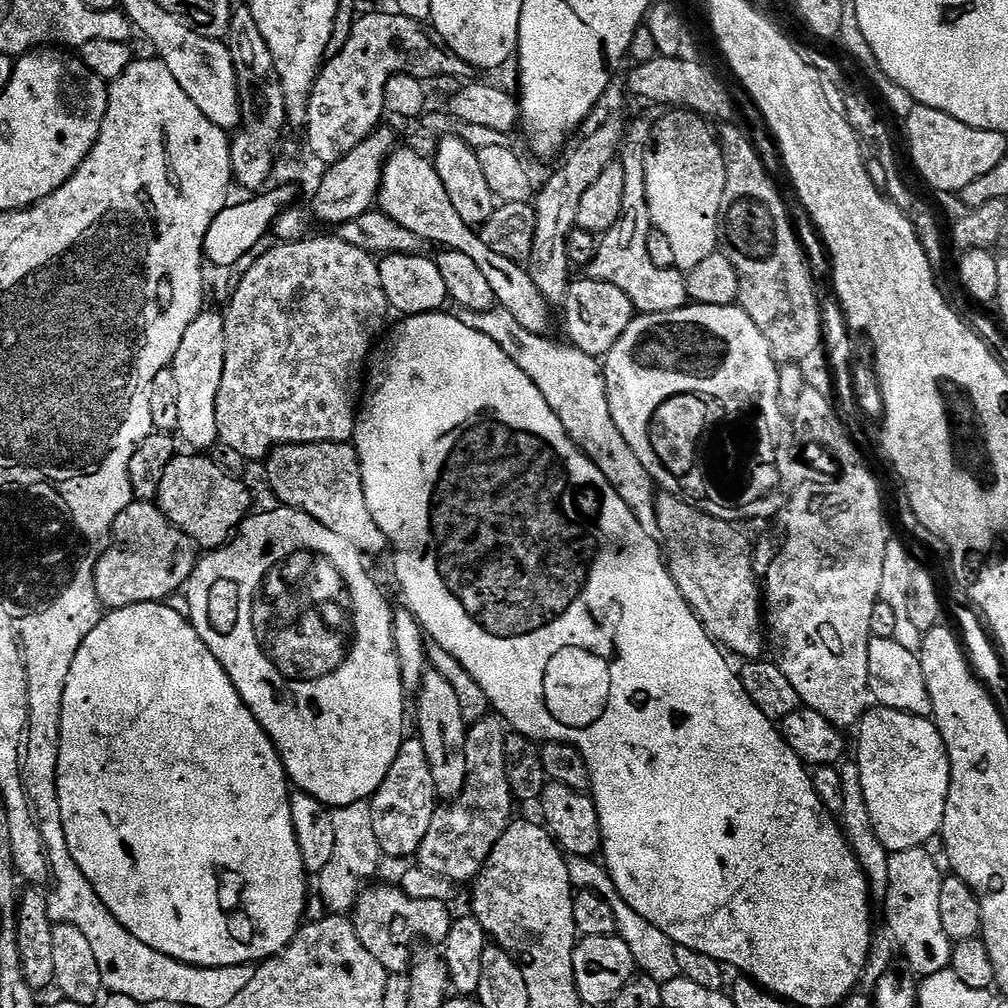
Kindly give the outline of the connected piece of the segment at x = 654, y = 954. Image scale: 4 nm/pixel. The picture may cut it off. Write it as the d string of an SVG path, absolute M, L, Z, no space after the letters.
M568 856L567 861L573 889L597 892L608 903L610 910L614 910L616 935L622 938L622 942L626 942L626 946L630 946L630 954L634 954L637 969L661 985L679 976L678 954L676 953L678 946L670 937L662 934L662 930L658 930L658 926L654 926L654 922L646 922L646 918L642 918L642 914L638 914L638 910L634 910L620 897L608 869L604 867L603 863L587 856Z

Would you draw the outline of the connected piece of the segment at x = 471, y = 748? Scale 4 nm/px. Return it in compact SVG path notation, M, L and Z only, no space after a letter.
M487 714L469 727L466 782L455 800L437 807L434 822L430 822L430 830L426 830L426 838L422 838L418 853L419 867L430 874L451 882L475 881L486 858L490 858L490 850L494 850L498 838L502 838L509 824L513 823L514 797L506 778L505 735L506 725L495 714Z

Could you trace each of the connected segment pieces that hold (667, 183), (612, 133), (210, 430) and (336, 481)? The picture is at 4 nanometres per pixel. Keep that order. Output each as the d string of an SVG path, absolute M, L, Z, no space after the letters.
M668 110L653 127L652 142L645 158L646 194L649 212L655 231L666 234L674 249L676 267L687 270L698 266L712 252L717 251L720 238L720 207L722 194L726 190L726 162L724 151L715 131L711 132L709 121L695 112L687 110Z
M610 118L604 121L597 130L592 131L568 156L564 164L545 182L542 190L537 191L534 198L534 207L536 209L535 236L532 239L531 254L526 262L528 273L534 280L539 292L547 303L554 308L563 307L566 302L568 287L572 281L572 274L569 269L572 268L571 260L568 256L567 238L577 225L577 214L579 203L582 197L590 190L590 186L598 180L598 177L606 166L615 163L619 155L619 148L622 145L625 131L625 121L618 118Z
M202 310L186 334L182 334L182 343L178 354L171 362L172 373L178 386L178 426L179 439L189 444L192 450L208 450L219 441L218 422L216 421L216 403L218 386L222 386L222 366L226 366L226 334L224 318L219 311Z
M282 444L272 449L266 457L268 464L268 484L277 496L279 503L285 508L297 508L314 518L326 530L338 534L338 538L350 542L362 554L376 556L387 547L387 540L378 530L374 518L370 514L370 506L366 506L366 494L362 486L360 459L355 447L347 444Z

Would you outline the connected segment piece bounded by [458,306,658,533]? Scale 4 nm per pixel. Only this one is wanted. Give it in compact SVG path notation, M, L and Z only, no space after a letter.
M499 306L481 312L462 308L458 315L466 326L478 330L478 334L486 334L486 338L494 338L494 342L506 350L518 370L522 370L522 374L526 374L526 378L542 390L542 398L550 402L550 410L558 414L568 437L592 459L602 474L606 474L614 490L618 490L618 498L622 498L622 502L630 506L634 518L638 518L642 530L655 533L658 492L646 474L646 466L638 462L637 449L620 433L618 426L614 426L601 361L590 354L582 354L582 350L573 348L567 342L555 344L547 340L547 335L526 330L526 326L519 324L510 310Z

